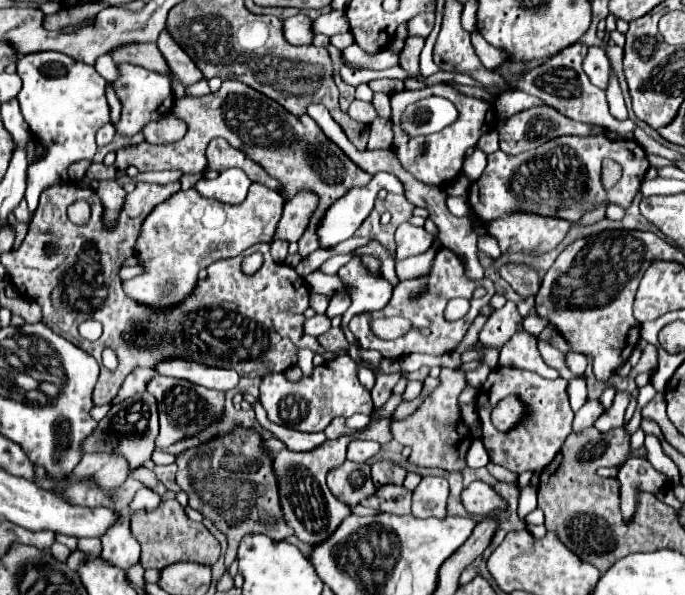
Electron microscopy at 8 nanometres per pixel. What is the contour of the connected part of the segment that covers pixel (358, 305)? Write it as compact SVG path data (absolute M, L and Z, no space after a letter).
M353 258L351 262L347 262L343 268L339 268L337 274L341 276L345 290L351 296L351 306L342 315L342 326L347 327L356 314L383 310L387 306L387 302L391 300L393 286L385 278L369 274L361 266L359 258Z

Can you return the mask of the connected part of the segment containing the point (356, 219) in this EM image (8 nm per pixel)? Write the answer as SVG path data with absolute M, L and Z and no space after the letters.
M385 172L373 174L367 186L353 188L327 210L319 226L321 248L329 248L341 240L351 238L355 230L361 226L361 222L369 216L373 202L377 198L377 192L381 188L393 194L405 194L403 182L399 182L399 178L395 178L393 174L385 174Z

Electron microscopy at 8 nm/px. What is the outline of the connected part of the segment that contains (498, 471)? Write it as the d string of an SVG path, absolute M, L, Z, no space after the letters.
M489 462L487 464L487 470L499 480L499 482L505 482L505 484L515 484L515 474L511 474L507 468L503 468L503 466L497 466L497 464L493 464L493 462Z

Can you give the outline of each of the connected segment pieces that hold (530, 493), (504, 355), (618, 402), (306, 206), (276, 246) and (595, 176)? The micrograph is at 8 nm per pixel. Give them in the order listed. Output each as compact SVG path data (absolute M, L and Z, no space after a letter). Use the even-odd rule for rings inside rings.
M525 486L525 488L521 490L517 514L519 514L519 518L525 522L525 516L527 516L529 512L533 512L535 508L537 508L537 490L531 488L531 486Z
M524 330L516 332L505 348L500 350L498 364L500 367L511 366L533 371L543 378L557 379L560 375L554 368L551 369L537 350L537 338Z
M617 392L613 406L609 408L609 412L605 412L603 416L599 416L599 420L595 422L595 428L599 432L609 432L613 428L619 428L624 425L624 415L629 405L629 394L625 392Z
M299 190L299 194L295 194L295 198L291 198L285 204L283 210L283 218L277 226L277 234L275 238L283 238L289 242L297 242L305 228L309 226L309 220L313 216L313 212L319 206L319 196L311 194L307 190Z
M283 240L271 242L271 256L275 258L275 262L283 262L285 260L287 248L289 248L289 242L283 242Z
M559 136L531 152L507 156L497 150L487 156L487 168L481 178L469 186L469 208L477 222L487 224L503 214L527 212L543 214L551 218L563 218L577 222L583 214L591 212L601 204L619 204L629 208L649 168L645 150L639 142L627 138L589 138L589 136ZM605 158L615 160L623 174L621 180L605 190L601 184L601 162Z

